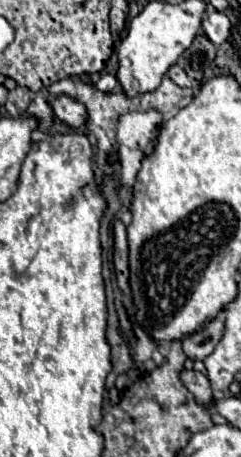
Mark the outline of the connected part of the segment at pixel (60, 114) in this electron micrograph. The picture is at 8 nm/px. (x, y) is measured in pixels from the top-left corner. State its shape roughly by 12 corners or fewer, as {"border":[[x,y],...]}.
{"border":[[69,95],[51,99],[55,117],[69,127],[87,119],[85,105]]}

